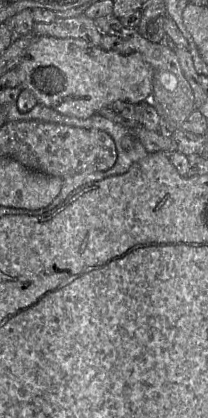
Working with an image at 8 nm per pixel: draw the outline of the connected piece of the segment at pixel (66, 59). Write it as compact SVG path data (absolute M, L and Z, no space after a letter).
M40 36L29 46L25 56L16 67L21 89L33 93L39 104L49 107L60 114L86 119L116 102L138 104L150 100L153 86L153 69L139 52L124 55L116 51L106 51L82 39Z

